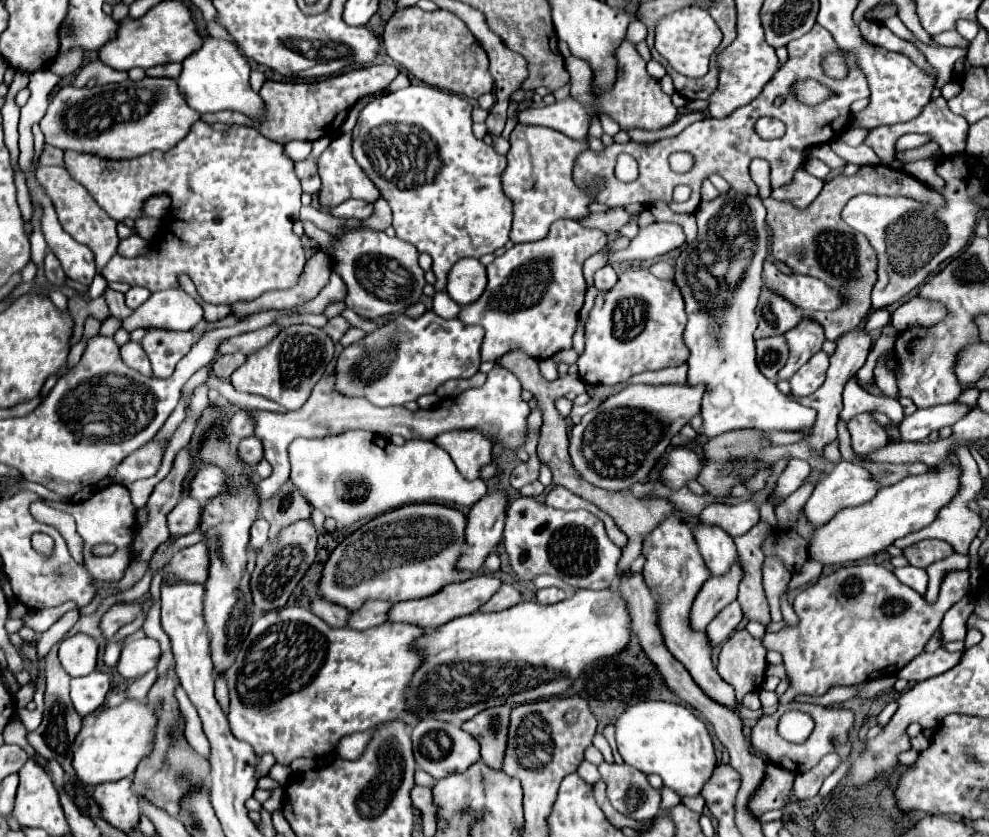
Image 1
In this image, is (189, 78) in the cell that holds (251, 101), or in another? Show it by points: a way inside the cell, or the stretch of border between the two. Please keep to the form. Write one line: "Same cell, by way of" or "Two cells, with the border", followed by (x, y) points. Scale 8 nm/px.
Same cell, by way of (223, 86)

